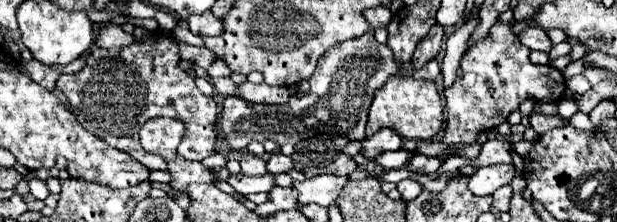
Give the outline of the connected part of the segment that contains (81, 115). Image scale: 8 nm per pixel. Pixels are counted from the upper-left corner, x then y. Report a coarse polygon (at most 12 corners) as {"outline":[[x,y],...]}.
{"outline":[[154,30],[92,48],[56,86],[76,120],[150,170],[166,170],[138,132],[184,122],[178,154],[216,154],[218,106]]}

